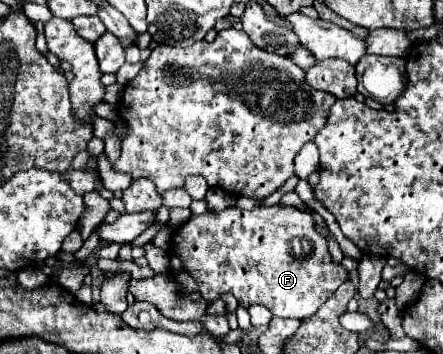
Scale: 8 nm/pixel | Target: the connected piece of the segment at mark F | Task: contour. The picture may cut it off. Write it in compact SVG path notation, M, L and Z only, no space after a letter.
M281 203L273 207L261 205L251 211L229 207L223 211L195 215L185 227L179 227L173 233L167 255L171 259L171 273L181 283L185 293L199 291L207 301L215 301L221 293L231 291L239 301L243 301L245 307L261 303L275 317L305 319L313 315L335 293L335 289L349 279L349 271L341 263L333 261L327 241L319 235L313 217L297 207L285 207Z

